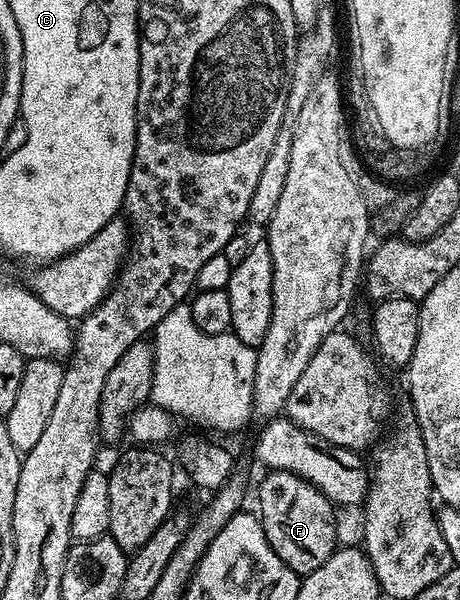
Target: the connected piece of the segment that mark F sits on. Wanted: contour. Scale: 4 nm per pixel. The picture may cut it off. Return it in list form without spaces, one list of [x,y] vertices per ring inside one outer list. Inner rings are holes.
[[[270,470],[265,475],[258,488],[256,512],[272,550],[276,550],[280,559],[299,574],[324,566],[336,550],[334,539],[338,536],[338,528],[334,525],[335,505],[316,486],[312,486],[312,482],[296,474]]]

